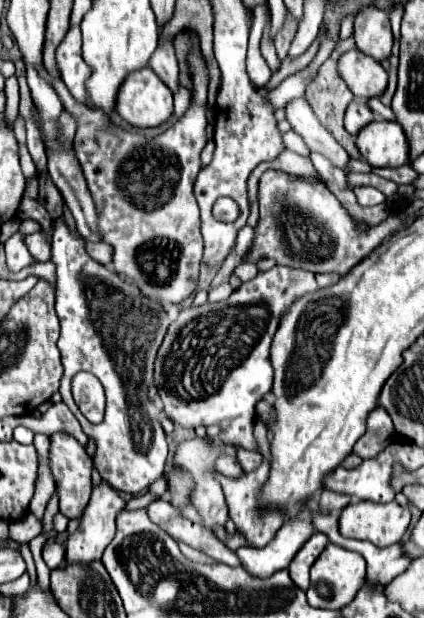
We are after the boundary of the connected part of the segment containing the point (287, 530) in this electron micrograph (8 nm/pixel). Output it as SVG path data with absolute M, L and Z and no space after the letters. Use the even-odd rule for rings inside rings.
M304 508L300 514L288 518L284 526L276 532L272 542L268 542L264 548L238 548L236 556L240 558L248 574L252 574L254 578L268 578L276 570L288 568L294 554L304 546L312 532L312 512Z

